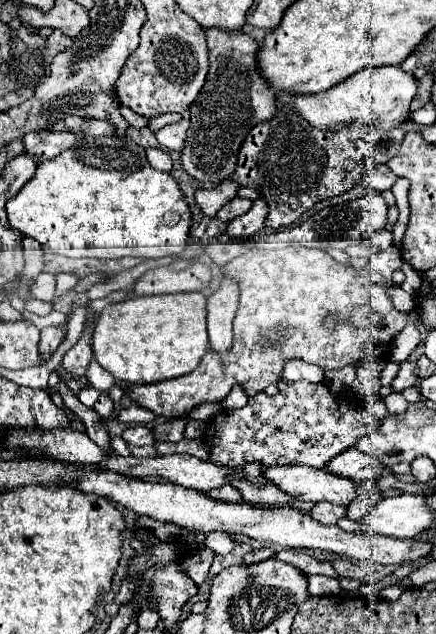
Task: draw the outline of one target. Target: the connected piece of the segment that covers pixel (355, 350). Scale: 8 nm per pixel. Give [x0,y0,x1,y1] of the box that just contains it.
[126,245,408,419]

